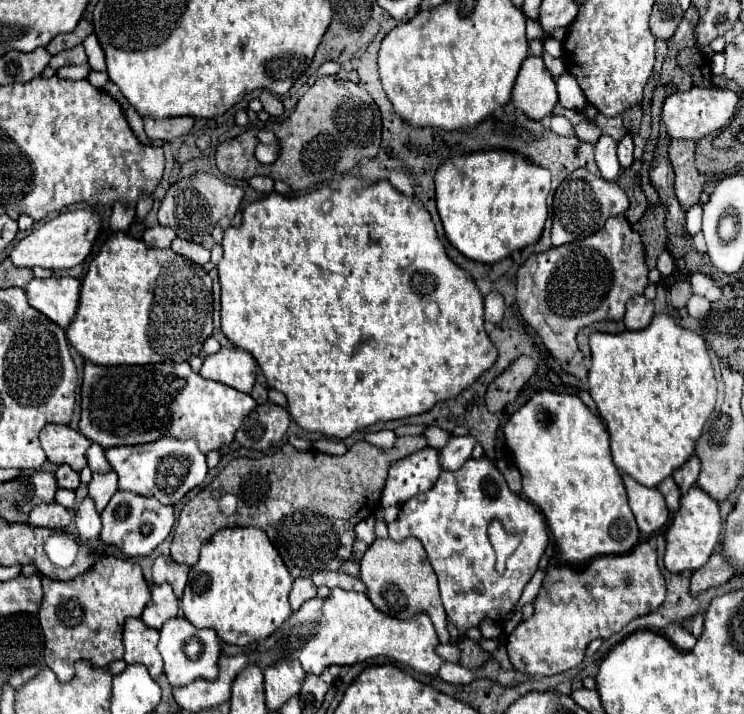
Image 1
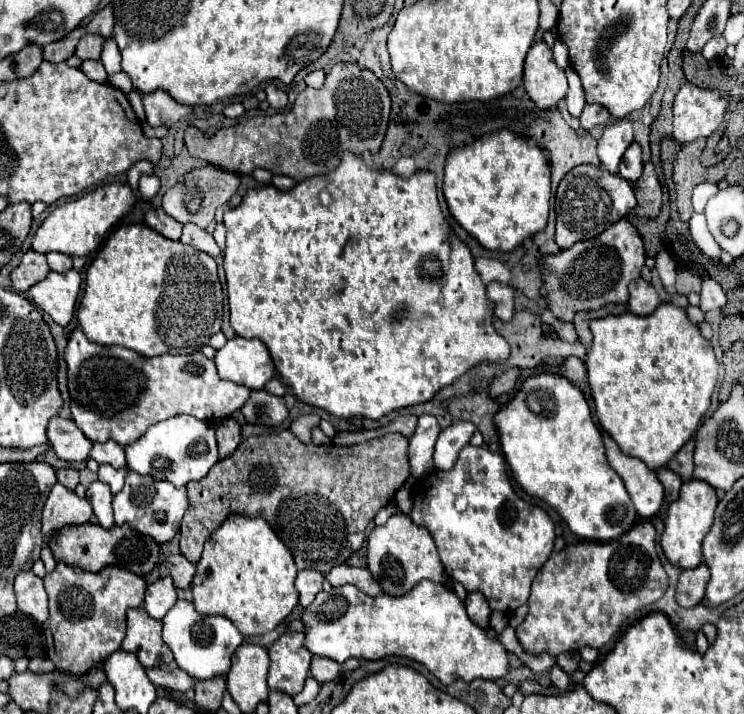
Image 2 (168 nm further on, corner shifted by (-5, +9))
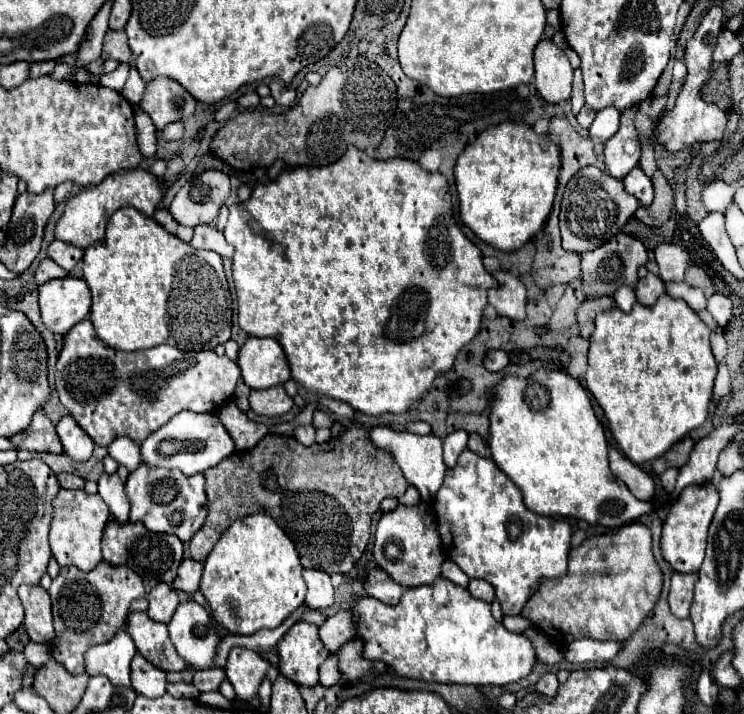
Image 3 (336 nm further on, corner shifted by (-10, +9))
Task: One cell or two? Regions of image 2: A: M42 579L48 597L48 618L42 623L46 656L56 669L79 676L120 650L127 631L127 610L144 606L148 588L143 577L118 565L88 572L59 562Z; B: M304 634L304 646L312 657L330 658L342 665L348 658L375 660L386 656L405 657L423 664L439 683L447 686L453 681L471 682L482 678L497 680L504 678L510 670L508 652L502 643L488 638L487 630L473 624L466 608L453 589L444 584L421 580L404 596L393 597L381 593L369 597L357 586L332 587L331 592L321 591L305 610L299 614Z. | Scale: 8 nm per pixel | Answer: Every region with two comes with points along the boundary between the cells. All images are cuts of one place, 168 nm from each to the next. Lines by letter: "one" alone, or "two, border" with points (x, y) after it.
A: one
B: one

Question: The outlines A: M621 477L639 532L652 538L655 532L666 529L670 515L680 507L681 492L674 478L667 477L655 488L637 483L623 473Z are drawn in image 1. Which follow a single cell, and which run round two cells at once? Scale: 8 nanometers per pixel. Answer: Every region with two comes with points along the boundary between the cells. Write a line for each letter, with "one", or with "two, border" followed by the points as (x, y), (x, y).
A: two, border (657, 487), (657, 490), (665, 500), (670, 514)

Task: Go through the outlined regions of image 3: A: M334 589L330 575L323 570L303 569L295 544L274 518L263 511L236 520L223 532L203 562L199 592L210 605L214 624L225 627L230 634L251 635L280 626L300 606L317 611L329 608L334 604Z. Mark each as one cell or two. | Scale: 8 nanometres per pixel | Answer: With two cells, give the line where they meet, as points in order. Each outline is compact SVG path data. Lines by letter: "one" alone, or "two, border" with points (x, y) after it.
A: two, border (303, 569), (302, 576), (306, 584), (304, 604)

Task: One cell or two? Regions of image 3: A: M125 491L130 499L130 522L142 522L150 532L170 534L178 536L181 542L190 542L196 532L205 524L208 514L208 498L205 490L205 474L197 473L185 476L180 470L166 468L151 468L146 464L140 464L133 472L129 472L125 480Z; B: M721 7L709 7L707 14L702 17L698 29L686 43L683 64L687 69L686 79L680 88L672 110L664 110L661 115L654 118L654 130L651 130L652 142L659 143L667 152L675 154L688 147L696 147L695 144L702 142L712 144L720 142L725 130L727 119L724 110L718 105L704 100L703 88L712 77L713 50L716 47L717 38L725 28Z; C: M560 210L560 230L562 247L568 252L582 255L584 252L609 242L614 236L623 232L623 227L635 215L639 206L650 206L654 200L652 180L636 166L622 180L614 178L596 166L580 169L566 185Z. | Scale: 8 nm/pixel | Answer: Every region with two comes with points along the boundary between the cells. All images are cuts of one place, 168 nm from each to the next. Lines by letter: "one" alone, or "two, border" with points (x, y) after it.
A: one
B: one
C: two, border (622, 180), (625, 191), (631, 193), (641, 205)

